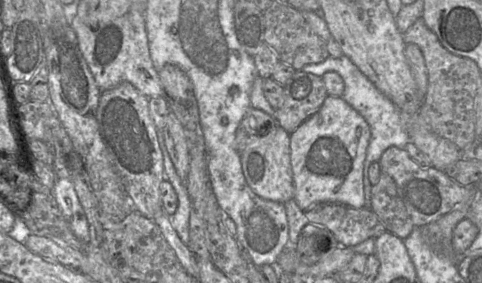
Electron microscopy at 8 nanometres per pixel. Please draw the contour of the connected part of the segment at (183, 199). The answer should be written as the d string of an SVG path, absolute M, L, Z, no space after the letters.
M158 130L158 140L163 152L165 178L170 182L178 196L178 207L171 215L171 224L178 233L180 239L188 245L190 240L190 213L191 199L188 195L186 184L178 176L171 158L167 152L163 131Z

